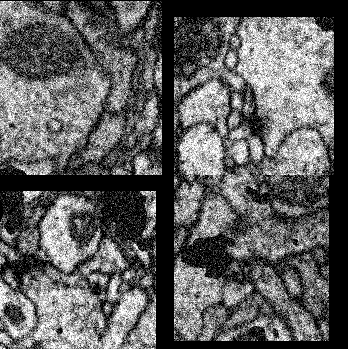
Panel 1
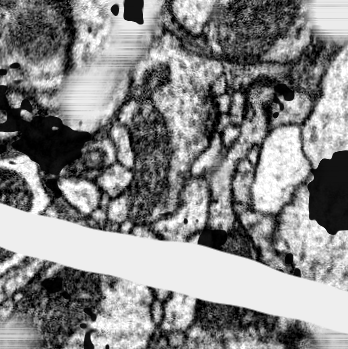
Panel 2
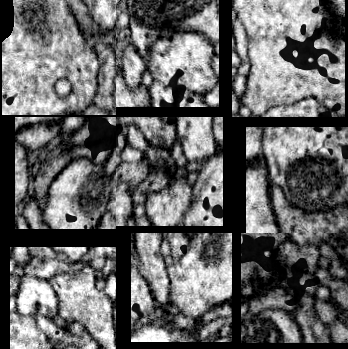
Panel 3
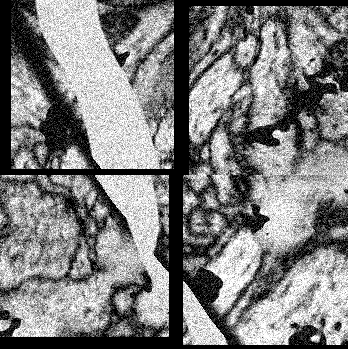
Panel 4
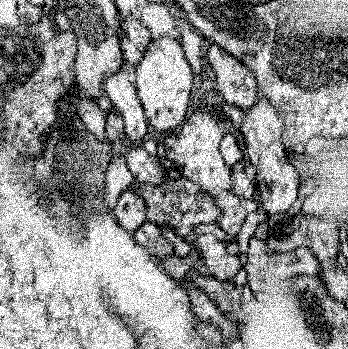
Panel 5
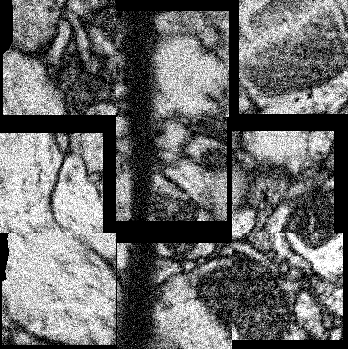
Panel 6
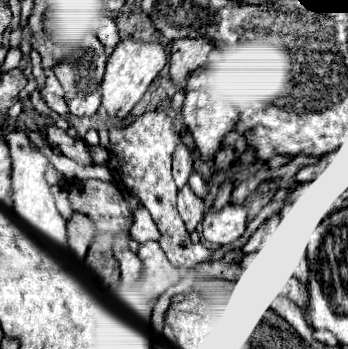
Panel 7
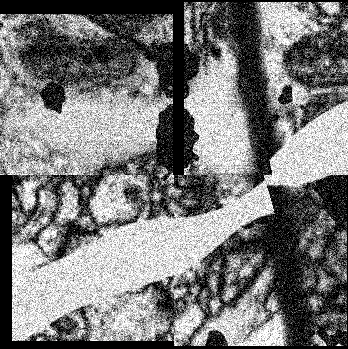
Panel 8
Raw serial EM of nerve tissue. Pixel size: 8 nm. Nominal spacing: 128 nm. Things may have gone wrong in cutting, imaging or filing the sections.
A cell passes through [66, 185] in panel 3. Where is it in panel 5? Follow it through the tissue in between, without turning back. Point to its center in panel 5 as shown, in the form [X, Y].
[278, 182]

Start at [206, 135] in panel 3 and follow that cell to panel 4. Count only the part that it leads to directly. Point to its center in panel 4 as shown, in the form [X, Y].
[207, 96]

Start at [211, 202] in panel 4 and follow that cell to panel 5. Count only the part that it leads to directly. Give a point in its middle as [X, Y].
[181, 248]

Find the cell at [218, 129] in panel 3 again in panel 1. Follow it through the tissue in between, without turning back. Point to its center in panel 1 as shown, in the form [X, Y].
[263, 235]

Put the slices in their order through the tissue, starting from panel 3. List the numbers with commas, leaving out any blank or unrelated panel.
3, 1, 8, 4, 5, 7, 6, 2

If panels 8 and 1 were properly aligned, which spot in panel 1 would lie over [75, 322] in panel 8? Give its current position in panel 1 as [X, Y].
[11, 298]

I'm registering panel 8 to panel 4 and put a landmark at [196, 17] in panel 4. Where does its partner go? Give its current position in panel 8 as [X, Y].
[193, 16]

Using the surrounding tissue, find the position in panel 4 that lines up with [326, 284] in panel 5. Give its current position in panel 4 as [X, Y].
[12, 257]

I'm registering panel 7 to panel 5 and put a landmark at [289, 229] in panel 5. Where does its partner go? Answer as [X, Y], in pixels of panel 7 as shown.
[236, 256]

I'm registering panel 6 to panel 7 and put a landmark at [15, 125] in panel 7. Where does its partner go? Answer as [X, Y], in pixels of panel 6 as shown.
[66, 146]

